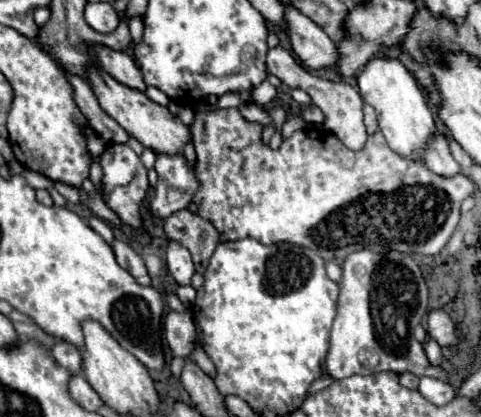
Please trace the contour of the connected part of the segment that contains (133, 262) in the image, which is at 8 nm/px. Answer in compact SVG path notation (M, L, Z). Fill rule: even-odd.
M112 239L108 245L112 247L114 257L122 269L126 269L140 285L152 285L152 277L148 275L148 269L144 265L142 257L130 245L126 245L120 239Z

